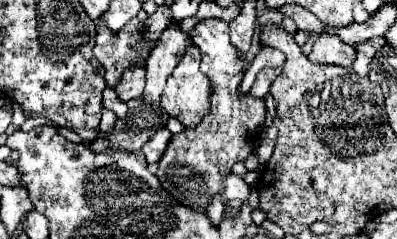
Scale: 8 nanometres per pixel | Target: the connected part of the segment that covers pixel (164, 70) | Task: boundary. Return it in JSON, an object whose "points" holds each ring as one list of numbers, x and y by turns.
{"points":[[172,21,166,31,162,31,158,45,146,59,146,89,142,95,146,105,160,105,164,83,184,57,184,51,188,51,188,43,192,43,192,39,180,29,178,21]]}

